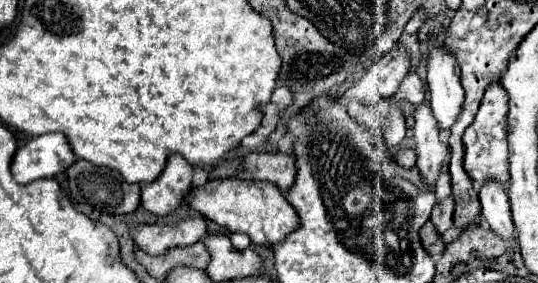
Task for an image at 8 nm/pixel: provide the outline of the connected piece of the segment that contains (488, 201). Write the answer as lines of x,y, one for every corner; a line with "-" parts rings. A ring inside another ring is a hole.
486,182
480,186
478,196
490,230
502,240
514,240
514,222
510,216
510,200
506,190
498,186
498,182

